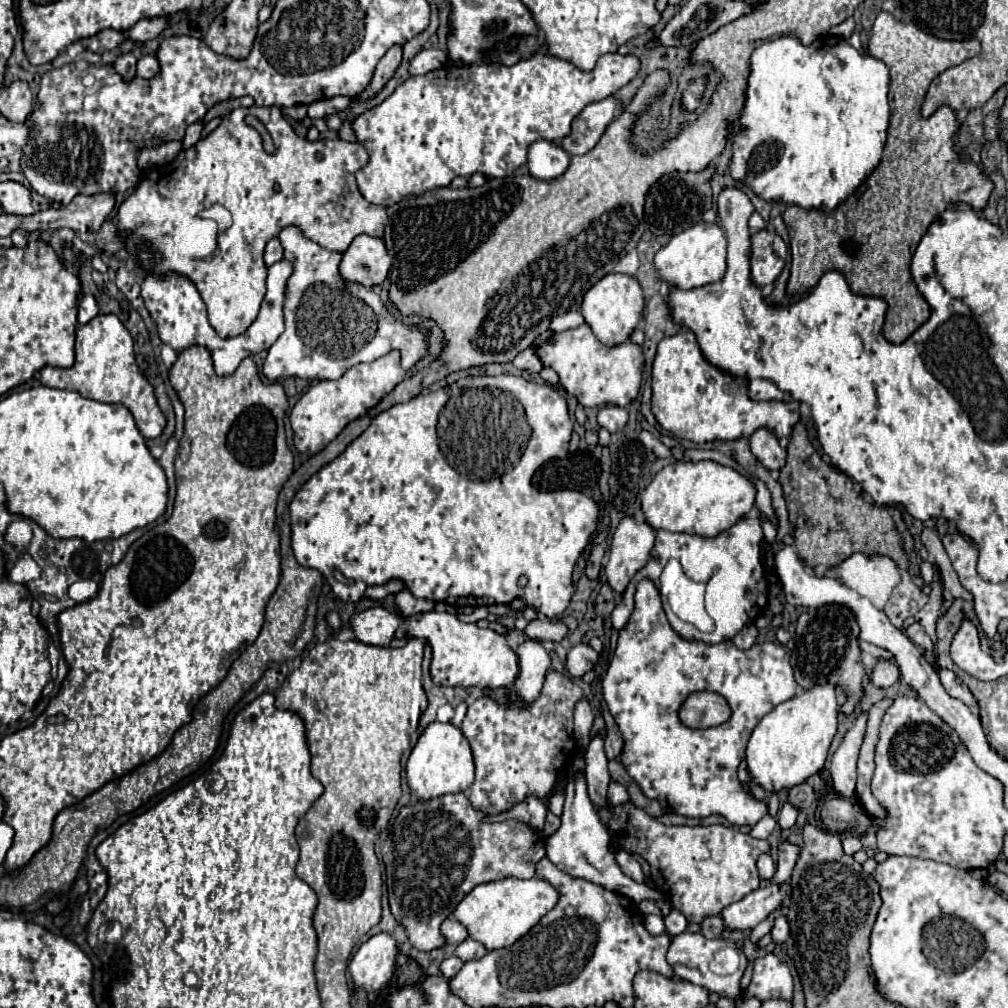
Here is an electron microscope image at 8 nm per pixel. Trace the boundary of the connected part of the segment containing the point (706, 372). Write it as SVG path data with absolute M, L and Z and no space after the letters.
M690 329L660 341L652 371L652 393L656 421L674 437L694 443L748 439L760 427L780 439L788 437L800 421L800 403L752 401L748 397L748 379L708 363Z

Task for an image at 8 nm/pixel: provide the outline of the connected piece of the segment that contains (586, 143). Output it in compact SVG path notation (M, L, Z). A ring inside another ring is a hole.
M614 97L602 99L598 103L590 103L572 121L570 133L558 145L562 149L566 149L566 153L570 153L570 155L588 153L598 143L598 139L602 137L602 133L610 125L610 121L614 119L616 107L618 107L618 101Z

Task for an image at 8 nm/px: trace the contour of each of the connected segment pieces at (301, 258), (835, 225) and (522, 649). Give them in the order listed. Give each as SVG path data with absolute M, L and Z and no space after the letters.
M298 227L282 229L278 239L284 249L284 259L292 263L294 271L286 283L286 331L270 347L264 361L264 375L270 381L282 377L338 379L352 365L372 363L378 357L388 355L392 349L402 353L404 369L410 369L426 355L426 335L420 329L410 329L392 319L370 287L342 279L338 273L340 253L326 251L304 237Z
M880 13L870 31L868 53L884 61L890 69L892 115L882 161L858 189L860 195L850 195L832 213L806 211L796 205L784 211L782 217L792 247L792 269L786 291L790 295L806 293L816 287L826 271L840 271L852 293L880 297L888 303L882 333L890 343L904 343L930 317L930 305L910 275L910 259L920 239L928 227L956 203L956 195L958 201L964 201L974 211L982 211L994 187L976 163L970 159L958 161L952 141L958 131L958 121L950 107L942 107L928 119L920 115L930 81L938 77L942 69L946 71L978 55L980 43L976 39L942 41L912 23L896 21L890 13Z
M524 641L518 649L518 659L520 659L520 675L518 681L514 681L514 685L510 685L508 689L498 689L498 691L490 691L490 697L498 703L506 703L508 691L516 691L526 703L534 701L542 689L544 677L550 669L550 655L548 651L540 645L540 641Z

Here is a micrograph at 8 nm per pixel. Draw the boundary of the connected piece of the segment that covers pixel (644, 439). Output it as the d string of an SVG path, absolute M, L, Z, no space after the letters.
M642 430L638 436L638 440L657 457L672 457L671 449L665 446L660 440L656 439L650 432Z

